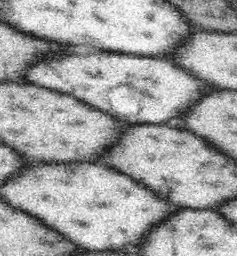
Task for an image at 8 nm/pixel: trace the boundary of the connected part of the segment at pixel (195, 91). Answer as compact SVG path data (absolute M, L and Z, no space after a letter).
M100 51L97 54L53 56L27 68L24 82L71 95L119 121L131 124L172 124L205 94L218 90L207 80L192 76L167 58L140 57Z

